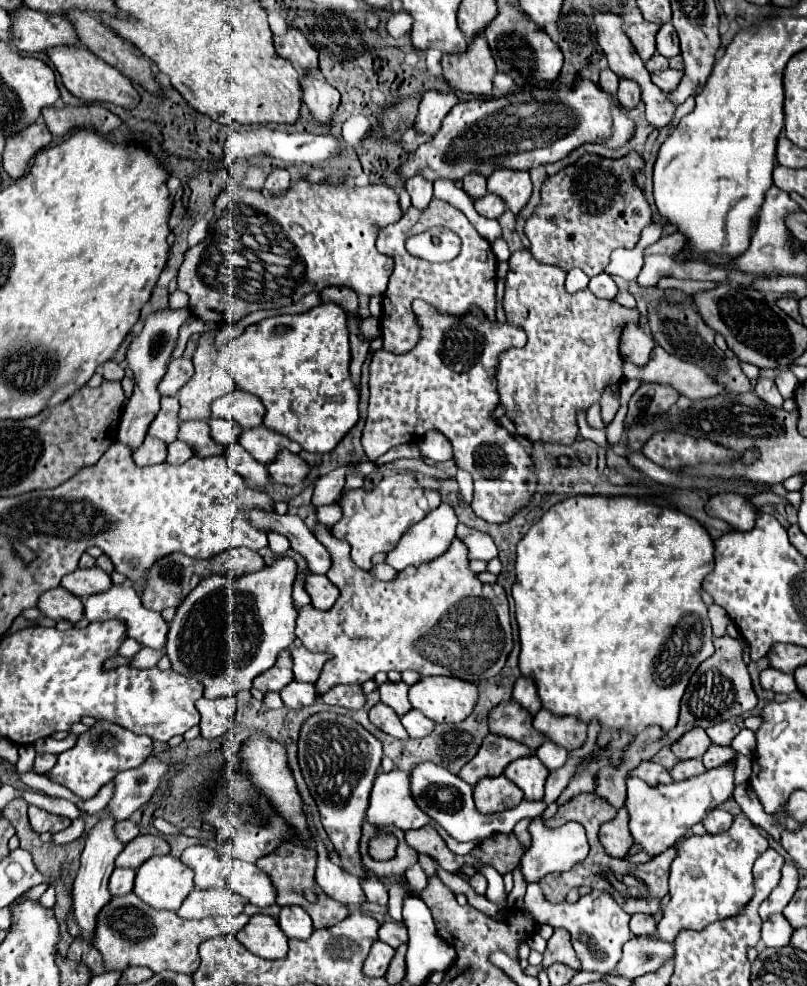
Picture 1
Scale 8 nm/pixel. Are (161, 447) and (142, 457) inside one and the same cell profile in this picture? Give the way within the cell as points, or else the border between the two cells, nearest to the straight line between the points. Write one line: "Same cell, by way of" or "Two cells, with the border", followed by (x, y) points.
Same cell, by way of (150, 447)

